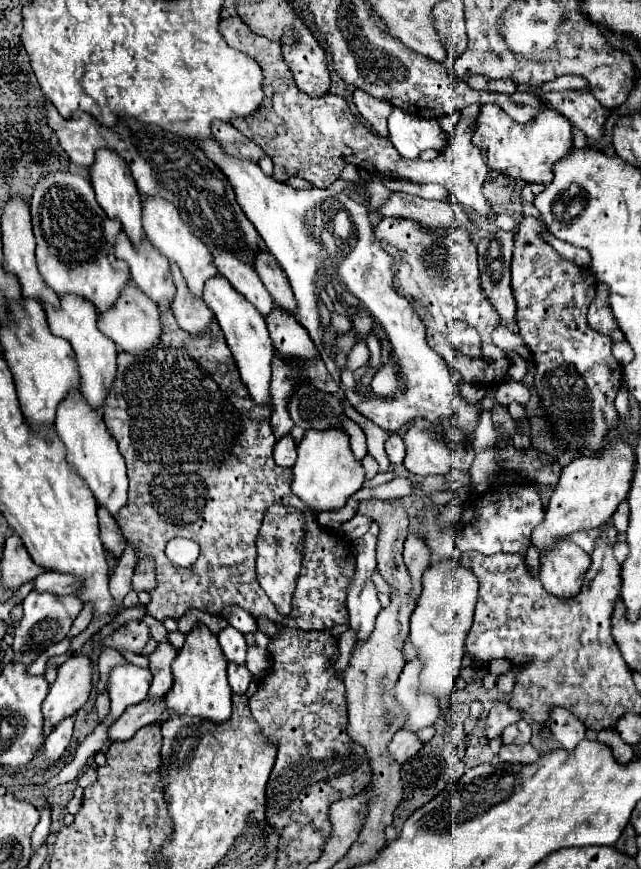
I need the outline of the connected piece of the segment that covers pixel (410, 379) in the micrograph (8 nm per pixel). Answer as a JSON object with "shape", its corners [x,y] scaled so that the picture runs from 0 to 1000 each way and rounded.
{"shape":[[[523,223],[523,230],[535,235],[535,242],[541,242],[548,255],[551,255],[551,267],[554,267],[554,283],[541,292],[529,292],[523,297],[523,313],[526,320],[541,329],[541,334],[563,345],[563,352],[594,373],[601,380],[607,394],[613,396],[613,412],[619,421],[619,433],[626,437],[622,449],[616,451],[613,458],[591,458],[591,456],[563,456],[554,449],[535,446],[538,458],[544,465],[582,483],[588,490],[607,495],[607,497],[622,497],[629,488],[638,483],[657,479],[663,483],[688,483],[688,481],[707,481],[710,488],[719,488],[732,497],[732,506],[738,504],[738,495],[747,488],[747,467],[729,465],[716,453],[713,444],[716,440],[704,435],[700,423],[688,410],[682,410],[663,394],[663,375],[647,361],[644,352],[616,336],[613,331],[613,313],[610,304],[613,297],[594,285],[591,276],[582,272],[582,260],[573,249],[573,239],[538,223]]]}

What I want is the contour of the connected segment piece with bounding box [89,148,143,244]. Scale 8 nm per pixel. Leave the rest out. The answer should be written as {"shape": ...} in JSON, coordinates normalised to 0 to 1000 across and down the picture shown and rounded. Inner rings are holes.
{"shape":[[[158,170],[148,177],[148,186],[139,193],[142,200],[142,212],[145,219],[151,223],[151,232],[158,235],[158,239],[167,244],[170,251],[183,251],[192,258],[192,265],[198,267],[201,276],[207,281],[217,281],[223,274],[223,262],[220,262],[220,226],[214,223],[214,214],[207,209],[207,203],[201,200],[201,193],[195,189],[195,184],[170,170]]]}

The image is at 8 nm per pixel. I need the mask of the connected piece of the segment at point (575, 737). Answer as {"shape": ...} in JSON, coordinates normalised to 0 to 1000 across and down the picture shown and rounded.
{"shape":[[[863,817],[863,822],[856,822],[856,833],[863,847],[885,863],[897,863],[897,858],[913,849],[913,833],[903,826],[894,826],[888,817]]]}

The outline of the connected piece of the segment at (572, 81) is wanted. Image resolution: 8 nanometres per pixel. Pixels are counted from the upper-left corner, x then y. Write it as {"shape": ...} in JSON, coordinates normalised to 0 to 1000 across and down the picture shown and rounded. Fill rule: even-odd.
{"shape":[[[880,86],[861,93],[849,96],[846,106],[878,105],[878,104],[911,104],[917,102],[917,94],[908,89],[895,86]]]}

